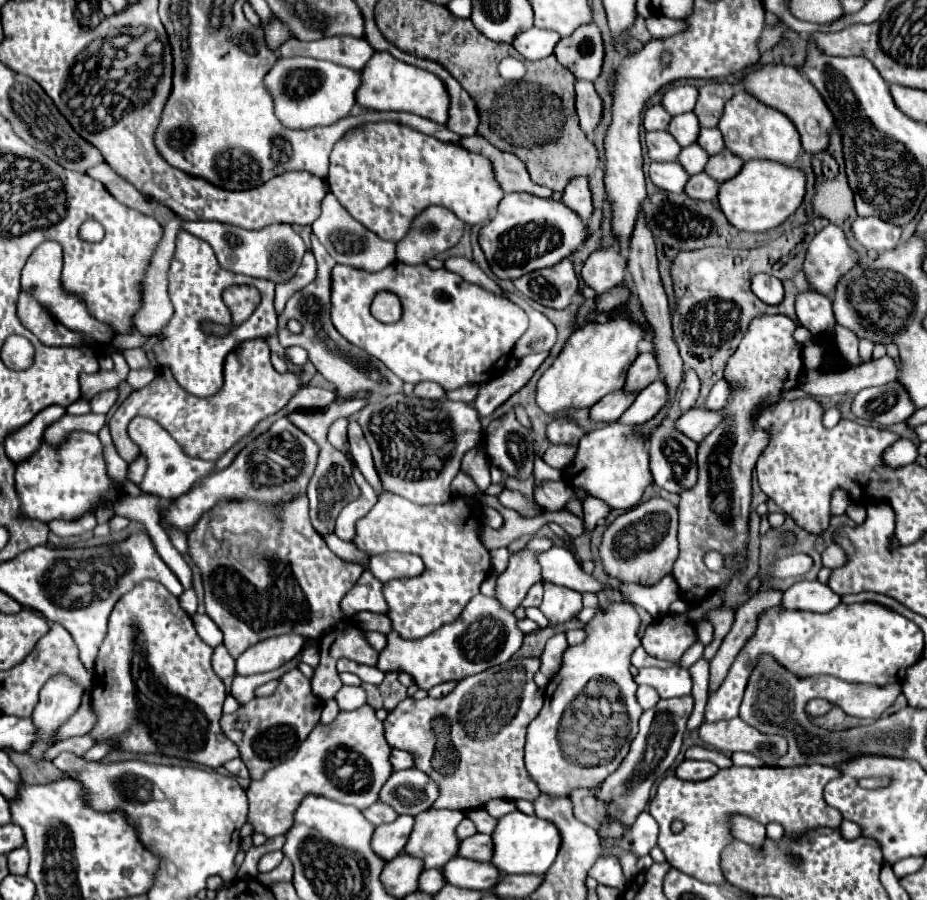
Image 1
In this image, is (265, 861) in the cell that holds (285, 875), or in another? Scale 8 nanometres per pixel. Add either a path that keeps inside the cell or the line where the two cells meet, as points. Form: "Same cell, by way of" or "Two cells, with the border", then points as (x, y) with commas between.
Two cells, with the border (259, 873), (271, 872), (272, 870), (274, 870), (274, 868), (277, 868), (280, 865), (280, 862), (282, 862), (282, 860), (285, 857)

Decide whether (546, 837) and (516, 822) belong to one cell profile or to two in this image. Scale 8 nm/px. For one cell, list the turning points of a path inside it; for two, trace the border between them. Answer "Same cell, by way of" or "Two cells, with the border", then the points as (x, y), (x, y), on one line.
Same cell, by way of (528, 833)

